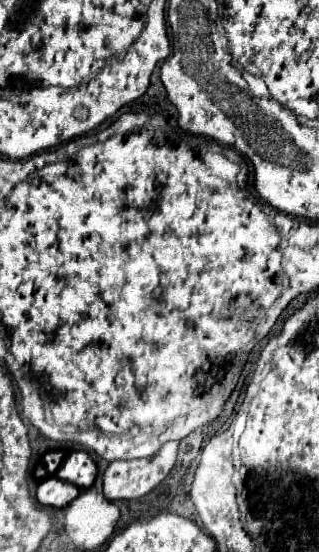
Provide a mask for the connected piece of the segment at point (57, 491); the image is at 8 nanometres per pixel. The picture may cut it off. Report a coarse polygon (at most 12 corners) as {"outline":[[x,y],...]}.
{"outline":[[49,477],[37,487],[43,507],[63,509],[79,495],[75,485]]}

